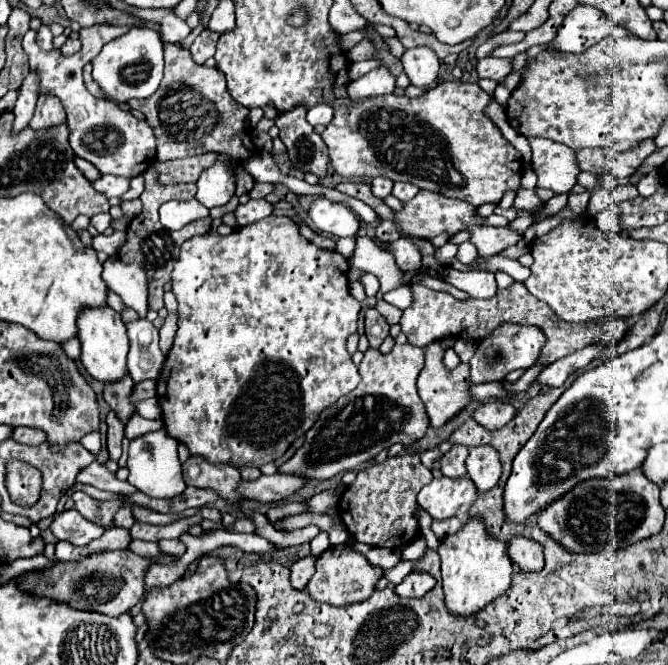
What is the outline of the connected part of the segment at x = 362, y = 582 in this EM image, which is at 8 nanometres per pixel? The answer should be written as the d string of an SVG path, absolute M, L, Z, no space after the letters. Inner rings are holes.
M333 545L329 547L321 557L315 561L315 575L309 581L309 595L315 601L325 601L329 605L349 605L355 601L367 599L375 591L375 583L383 577L383 569L371 567L367 559L359 553L355 553L349 545Z

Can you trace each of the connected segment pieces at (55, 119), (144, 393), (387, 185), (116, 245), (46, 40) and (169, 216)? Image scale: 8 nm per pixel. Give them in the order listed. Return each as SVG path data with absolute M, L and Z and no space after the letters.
M39 97L37 101L37 109L35 109L35 115L29 123L29 127L33 131L39 131L39 129L51 129L51 127L57 127L65 121L65 111L63 111L63 105L61 101L57 101L57 97Z
M141 381L139 385L135 385L133 401L137 403L139 399L147 399L147 397L155 397L155 381Z
M375 177L371 181L371 189L373 189L373 195L379 197L379 199L385 199L387 195L391 195L391 189L393 189L393 181L385 179L385 177Z
M115 231L113 235L95 235L91 245L95 251L105 251L107 255L115 255L123 243L125 243L125 233Z
M41 25L37 29L37 43L41 49L53 49L53 35L51 35L47 25Z
M197 199L191 201L171 200L164 203L159 209L159 220L163 229L175 231L183 228L191 221L203 219L209 215L209 209L201 205Z

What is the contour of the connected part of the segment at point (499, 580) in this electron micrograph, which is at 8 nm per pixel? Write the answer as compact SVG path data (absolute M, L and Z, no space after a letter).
M469 519L459 533L445 537L437 551L441 557L445 605L455 617L473 617L509 589L513 563L507 555L507 545L501 545L497 539L493 541L479 519Z

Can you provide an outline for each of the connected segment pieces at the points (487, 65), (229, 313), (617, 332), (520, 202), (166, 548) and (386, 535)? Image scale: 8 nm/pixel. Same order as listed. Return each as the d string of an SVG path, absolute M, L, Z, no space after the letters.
M485 57L485 59L479 61L479 77L481 77L481 79L503 81L509 73L511 73L511 59Z
M271 215L253 225L237 227L231 235L225 237L211 233L211 235L199 235L187 239L181 245L181 255L171 273L173 293L179 301L179 329L175 335L175 343L163 363L161 375L157 379L157 399L163 411L161 415L163 415L165 431L173 439L185 443L191 455L201 455L209 463L227 463L237 469L243 469L243 467L261 467L265 463L275 461L277 457L283 457L289 445L313 427L313 423L317 421L323 409L331 407L339 397L351 393L359 383L357 365L351 361L345 343L347 337L357 331L361 303L353 299L349 293L347 273L349 273L349 261L341 253L319 249L313 243L309 243L305 237L301 237L299 227L289 217Z
M515 283L507 289L499 289L495 297L491 299L469 299L469 301L459 301L451 297L449 293L437 293L431 291L423 285L413 285L413 295L415 303L413 307L403 311L403 317L399 321L401 331L407 335L411 345L425 347L433 341L441 341L447 337L461 337L461 339L473 339L473 341L483 341L493 333L503 323L517 323L517 325L535 325L539 327L547 341L541 349L539 361L535 365L549 365L555 363L557 359L571 355L577 349L583 349L585 345L617 345L625 333L629 331L629 325L625 319L599 319L599 321L589 321L589 323L565 323L561 321L545 301L537 301L523 283Z
M519 189L517 192L517 197L515 197L515 209L537 209L537 207L541 207L541 205L545 205L539 197L537 197L537 193L535 193L535 189Z
M163 539L159 541L159 551L163 555L173 555L173 557L181 557L185 553L185 545L181 541L175 541L175 539Z
M417 455L389 457L381 465L373 465L369 469L359 471L353 485L343 491L337 503L341 521L359 543L371 547L399 549L401 545L407 545L417 539L417 533L421 535L417 517L419 507L415 497L429 481L433 481L433 475Z

